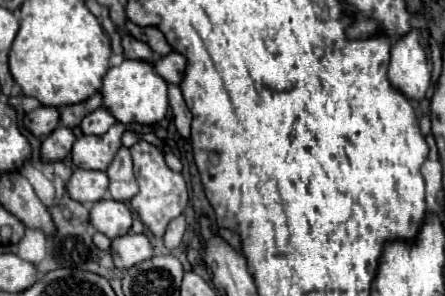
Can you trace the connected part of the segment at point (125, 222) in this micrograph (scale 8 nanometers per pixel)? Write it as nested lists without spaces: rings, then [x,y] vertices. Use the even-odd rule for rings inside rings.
[[[100,200],[90,210],[90,222],[108,238],[124,236],[132,228],[132,210],[124,202]]]

